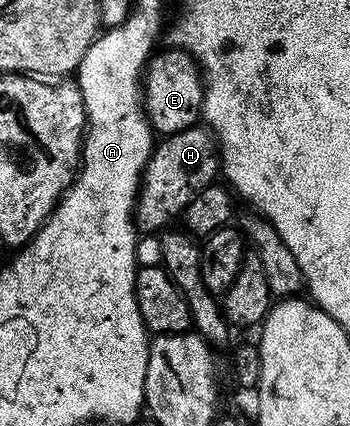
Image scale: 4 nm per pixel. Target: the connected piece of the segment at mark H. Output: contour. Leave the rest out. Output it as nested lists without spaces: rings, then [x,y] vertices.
[[[197,125],[182,133],[163,136],[153,146],[148,164],[140,176],[140,190],[136,192],[134,222],[137,232],[153,231],[159,233],[169,225],[175,224],[183,216],[186,205],[202,193],[202,189],[217,182],[221,170],[218,144],[211,132]]]

